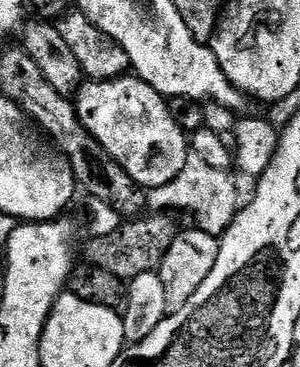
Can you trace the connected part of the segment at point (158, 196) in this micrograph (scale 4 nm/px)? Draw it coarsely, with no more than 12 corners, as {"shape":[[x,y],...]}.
{"shape":[[194,158],[148,192],[153,209],[182,207],[222,236],[238,213],[232,174]]}

